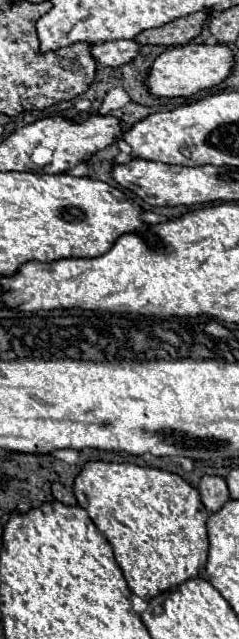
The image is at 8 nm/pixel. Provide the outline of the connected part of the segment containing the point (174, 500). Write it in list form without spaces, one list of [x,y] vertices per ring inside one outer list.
[[[88,462],[74,480],[74,496],[78,500],[78,506],[88,512],[90,520],[112,546],[114,558],[124,572],[128,588],[142,600],[152,600],[160,592],[166,592],[172,586],[196,578],[206,566],[208,512],[206,508],[202,508],[198,490],[178,474],[164,472],[158,468],[142,468],[136,464]]]

